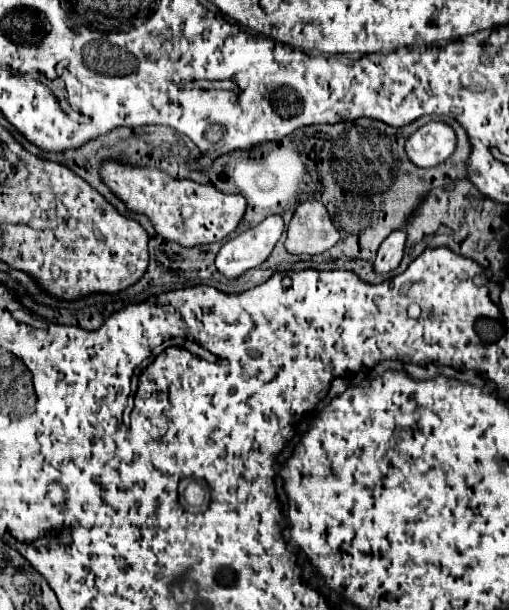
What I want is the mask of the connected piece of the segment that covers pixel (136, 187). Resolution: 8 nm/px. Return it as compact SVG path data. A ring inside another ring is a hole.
M105 163L101 167L101 175L109 187L113 187L113 193L125 201L129 209L137 209L145 213L153 225L157 227L157 233L165 237L167 241L175 241L183 247L195 247L195 245L205 245L205 243L219 243L227 239L243 219L247 211L247 201L243 195L225 195L217 191L213 185L197 185L193 181L177 181L161 173L159 169L149 169L149 167L129 167L121 163Z

